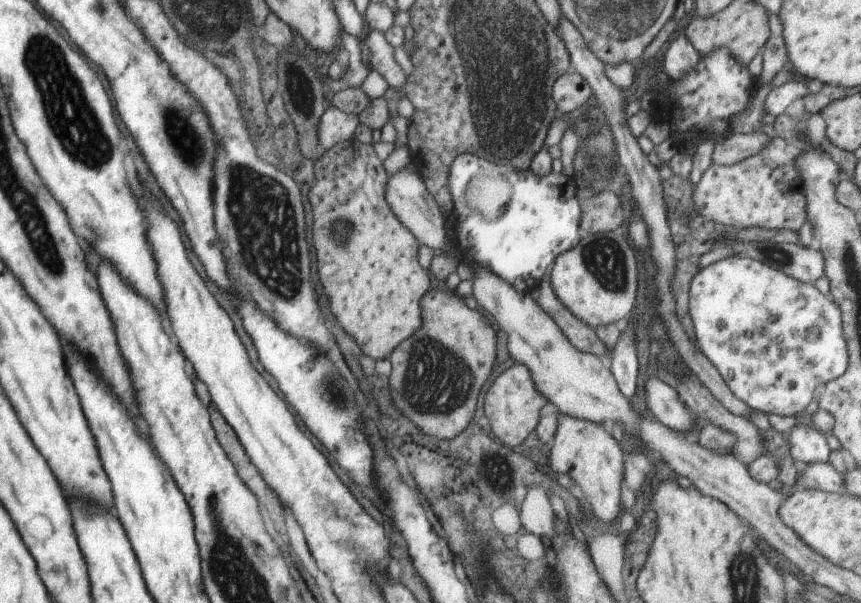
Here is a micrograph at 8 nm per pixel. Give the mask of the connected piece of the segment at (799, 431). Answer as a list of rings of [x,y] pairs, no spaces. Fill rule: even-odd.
[[[805,421],[796,423],[786,432],[790,454],[798,466],[828,462],[831,448],[824,434],[817,432]]]

